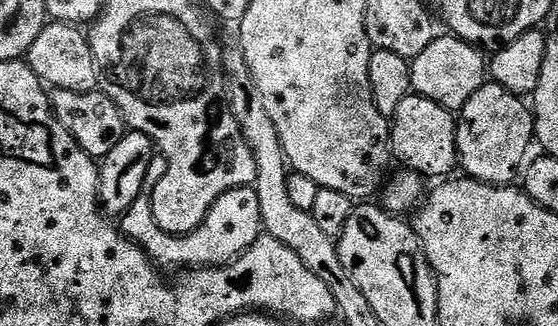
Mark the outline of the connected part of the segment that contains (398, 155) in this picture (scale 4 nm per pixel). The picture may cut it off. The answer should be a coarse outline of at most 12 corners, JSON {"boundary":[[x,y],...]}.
{"boundary":[[401,99],[391,155],[425,179],[459,165],[452,110]]}

